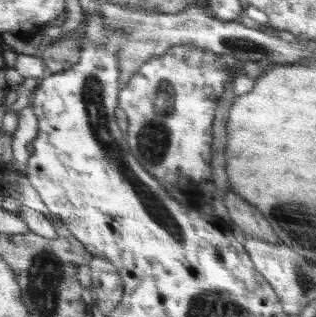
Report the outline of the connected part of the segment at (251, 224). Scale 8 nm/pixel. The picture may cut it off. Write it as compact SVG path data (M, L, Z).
M230 189L226 195L222 196L230 214L231 223L234 223L237 228L241 228L246 236L253 236L253 238L259 238L259 240L271 242L271 244L279 242L275 232L269 230L269 224L263 218L263 214L257 212L252 204L235 196L233 190Z

